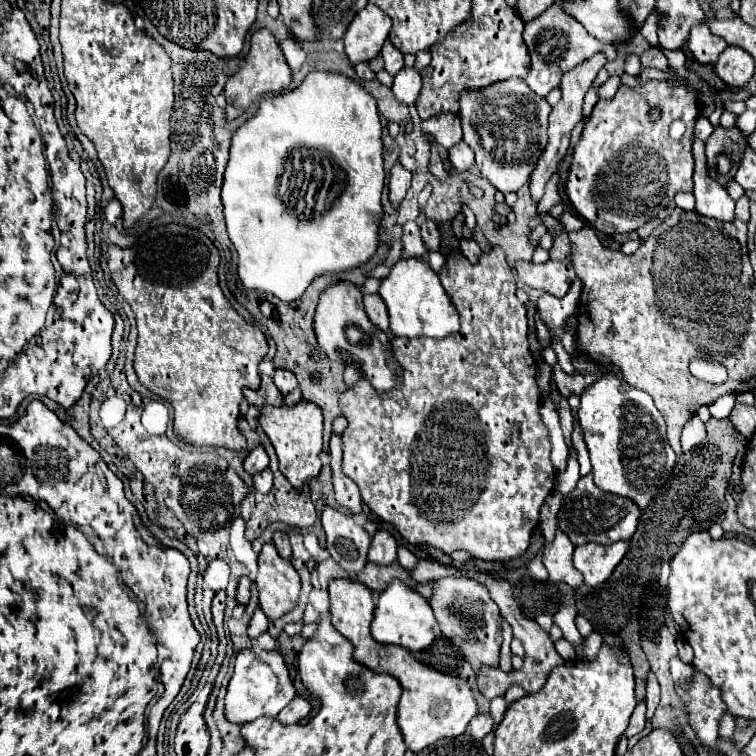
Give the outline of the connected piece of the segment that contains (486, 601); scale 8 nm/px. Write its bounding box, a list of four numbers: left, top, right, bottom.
[429,578,501,676]

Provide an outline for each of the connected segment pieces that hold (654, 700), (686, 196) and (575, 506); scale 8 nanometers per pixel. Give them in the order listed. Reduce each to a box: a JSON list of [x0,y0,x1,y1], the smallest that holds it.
[[645,674,659,720],[675,192,695,210],[557,474,641,546]]

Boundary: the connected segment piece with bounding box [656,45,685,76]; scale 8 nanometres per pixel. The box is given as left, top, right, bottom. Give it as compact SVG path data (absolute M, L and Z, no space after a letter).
M659 45L656 47L662 52L665 52L667 60L669 60L669 68L671 68L673 72L677 72L677 76L683 76L683 74L685 74L685 54L683 54L681 50L667 50L661 48Z

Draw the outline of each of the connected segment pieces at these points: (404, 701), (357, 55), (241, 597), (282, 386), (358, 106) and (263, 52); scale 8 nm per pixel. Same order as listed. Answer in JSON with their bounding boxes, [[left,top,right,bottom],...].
[[329,578,477,752],[343,4,391,64],[237,576,251,604],[273,370,297,396],[221,72,385,302],[225,28,291,120]]

